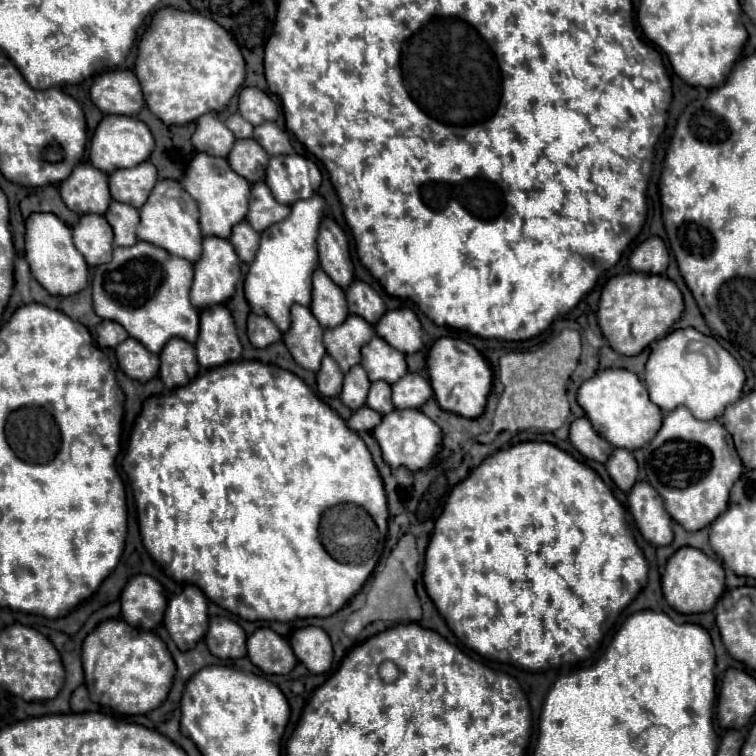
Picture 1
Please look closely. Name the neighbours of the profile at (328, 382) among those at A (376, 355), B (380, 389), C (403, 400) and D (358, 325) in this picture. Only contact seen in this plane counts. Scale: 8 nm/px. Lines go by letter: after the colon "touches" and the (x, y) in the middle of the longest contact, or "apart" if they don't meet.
A: apart
B: apart
C: apart
D: touches (335, 362)

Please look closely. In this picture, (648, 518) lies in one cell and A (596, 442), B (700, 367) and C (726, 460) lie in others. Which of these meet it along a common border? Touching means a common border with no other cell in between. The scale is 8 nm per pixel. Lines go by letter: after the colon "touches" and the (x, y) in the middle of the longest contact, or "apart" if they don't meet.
A: apart
B: apart
C: touches (661, 497)

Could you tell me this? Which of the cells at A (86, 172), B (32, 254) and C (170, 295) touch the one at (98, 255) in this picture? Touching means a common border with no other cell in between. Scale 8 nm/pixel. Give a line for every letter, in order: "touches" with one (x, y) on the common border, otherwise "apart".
A: touches (92, 212)
B: touches (80, 252)
C: touches (105, 262)

